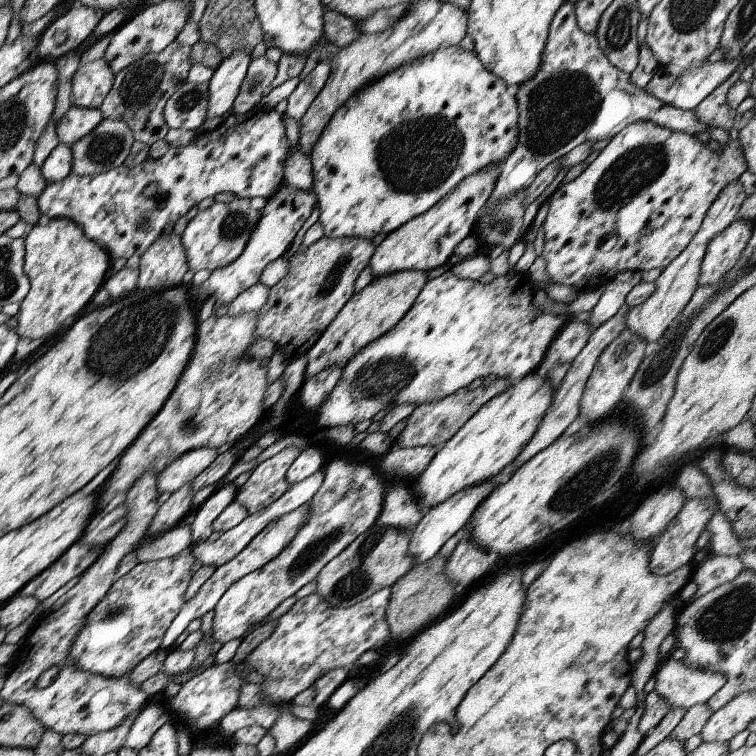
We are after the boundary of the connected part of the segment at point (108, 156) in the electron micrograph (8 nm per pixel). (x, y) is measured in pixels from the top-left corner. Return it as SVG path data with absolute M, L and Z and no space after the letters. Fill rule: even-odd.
M102 119L92 132L70 146L73 152L72 173L76 173L78 176L97 175L122 166L130 154L134 141L133 132L126 123L121 120Z

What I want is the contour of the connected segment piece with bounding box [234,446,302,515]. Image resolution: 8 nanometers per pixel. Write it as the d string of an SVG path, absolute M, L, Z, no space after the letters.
M288 446L252 470L250 478L238 488L234 501L254 514L270 506L290 486L286 480L288 467L300 456L302 448Z

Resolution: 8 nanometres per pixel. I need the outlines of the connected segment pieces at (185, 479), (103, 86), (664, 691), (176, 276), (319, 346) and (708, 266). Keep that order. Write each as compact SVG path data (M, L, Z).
M198 447L183 452L157 474L158 494L176 492L194 480L217 457L216 449Z
M104 58L81 64L72 77L73 104L87 109L99 109L114 81L115 74Z
M669 657L660 668L657 668L653 677L656 679L655 691L667 700L672 709L684 707L688 710L695 704L704 704L727 683L725 674L721 672L690 668L681 661Z
M174 231L168 235L162 232L140 256L137 286L142 291L181 286L187 282L188 272L181 236Z
M419 270L393 272L374 277L366 287L354 293L307 352L308 363L304 380L332 365L340 365L343 368L361 348L367 347L369 342L394 328L425 287L428 282L426 278L428 274Z
M737 216L725 229L722 229L709 240L699 270L700 285L720 284L724 274L737 263L737 260L741 257L741 252L746 248L753 233L754 222L755 220Z

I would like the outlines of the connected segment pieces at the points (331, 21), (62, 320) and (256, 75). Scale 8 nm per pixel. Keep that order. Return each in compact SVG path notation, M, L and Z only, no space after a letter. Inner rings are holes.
M324 8L323 34L328 42L334 43L340 49L359 37L357 21L338 11Z
M64 217L51 218L48 224L36 223L24 240L25 263L23 269L29 278L31 287L17 313L17 333L20 337L32 340L48 338L45 341L47 342L54 336L56 330L59 329L59 334L61 334L70 323L78 318L80 310L103 286L111 260L107 252L95 240L89 239L84 234L83 228L76 221Z
M266 55L251 60L238 96L233 102L234 113L244 114L261 107L266 90L270 90L272 81L276 78L277 68L277 63L271 63Z

